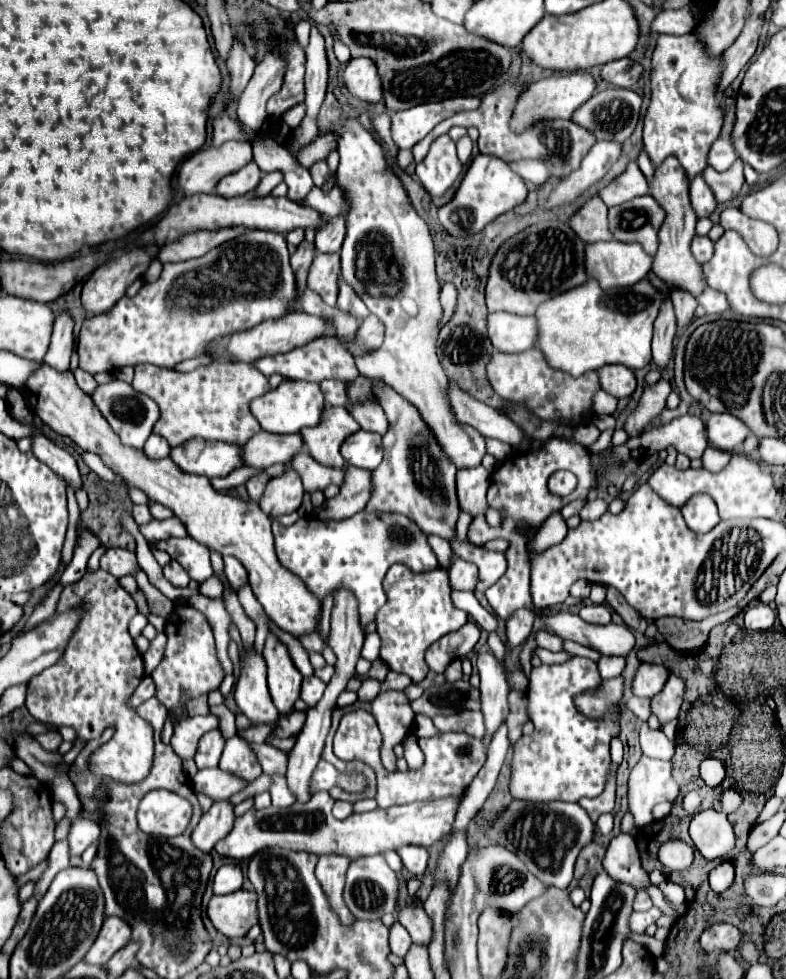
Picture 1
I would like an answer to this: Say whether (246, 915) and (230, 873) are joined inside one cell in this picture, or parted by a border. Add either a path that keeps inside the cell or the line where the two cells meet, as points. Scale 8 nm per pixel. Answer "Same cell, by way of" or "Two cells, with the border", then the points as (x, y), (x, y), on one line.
Two cells, with the border (214, 895), (229, 895), (230, 893), (235, 893), (236, 891), (239, 891), (241, 888), (245, 887)

